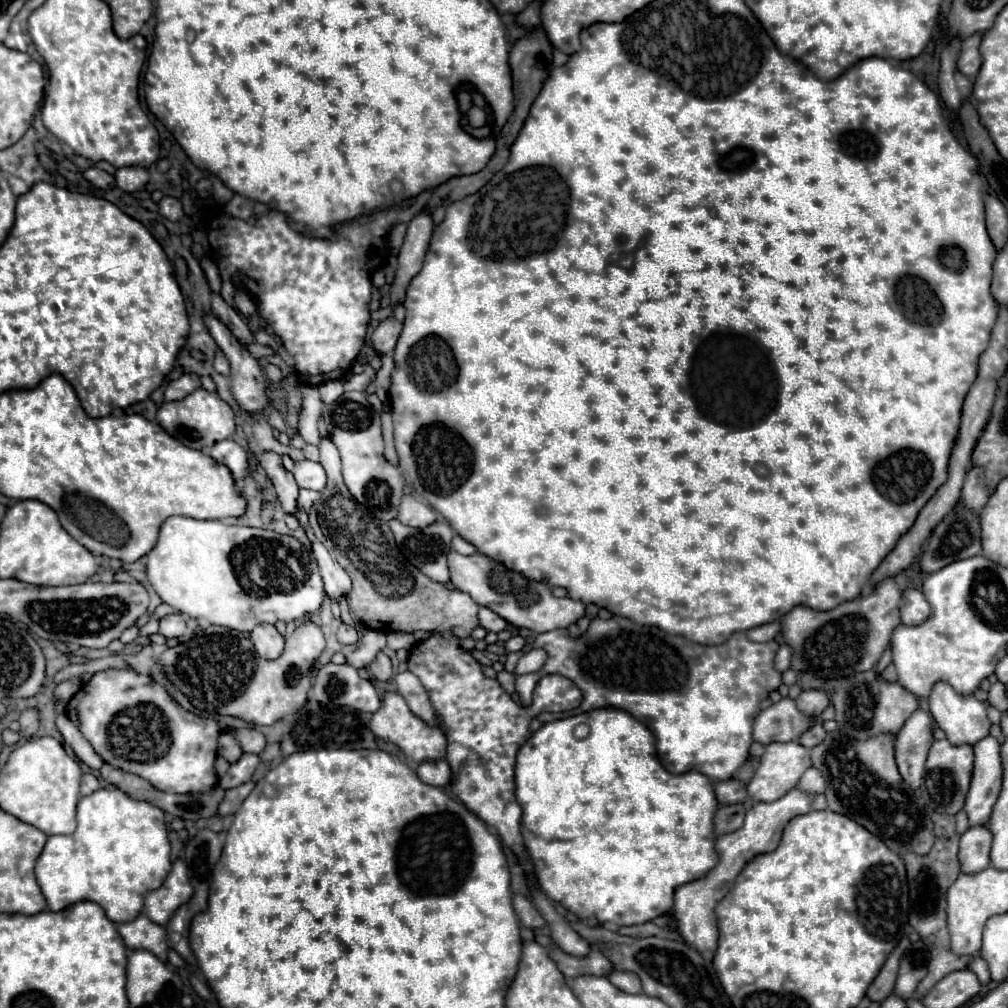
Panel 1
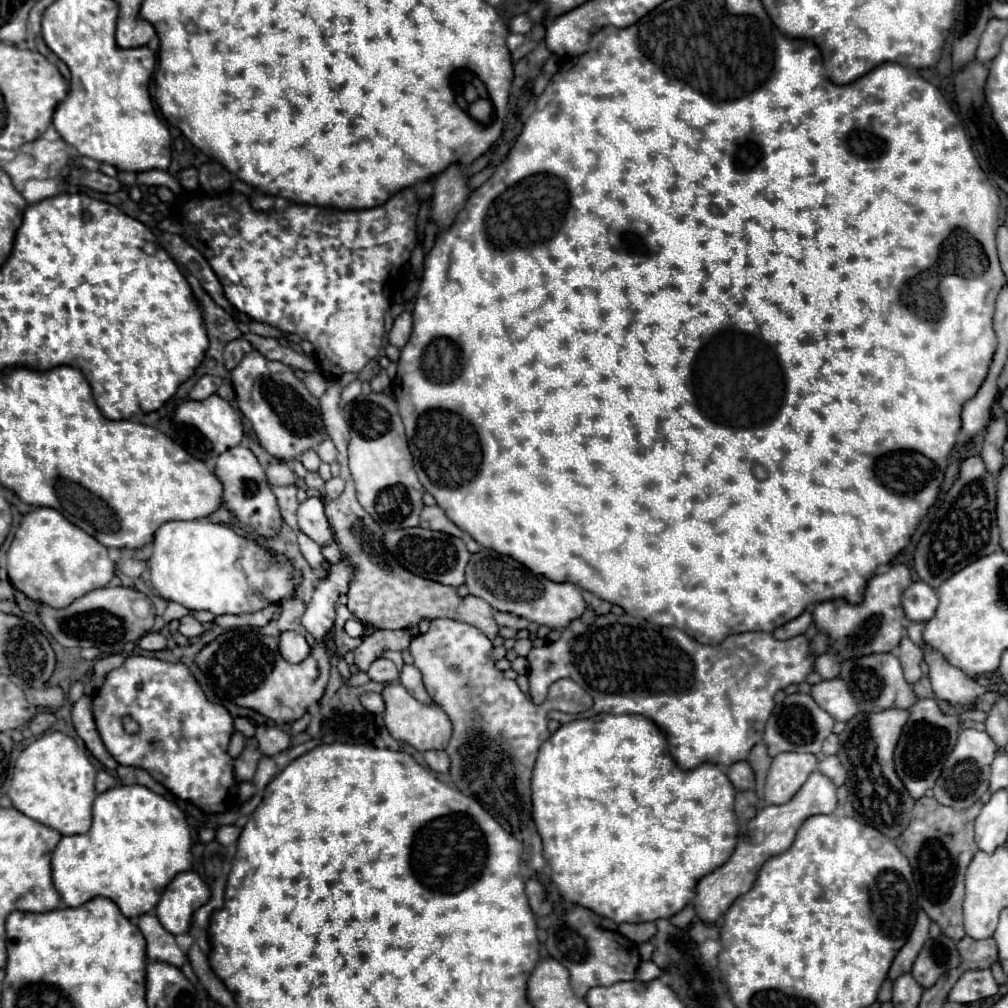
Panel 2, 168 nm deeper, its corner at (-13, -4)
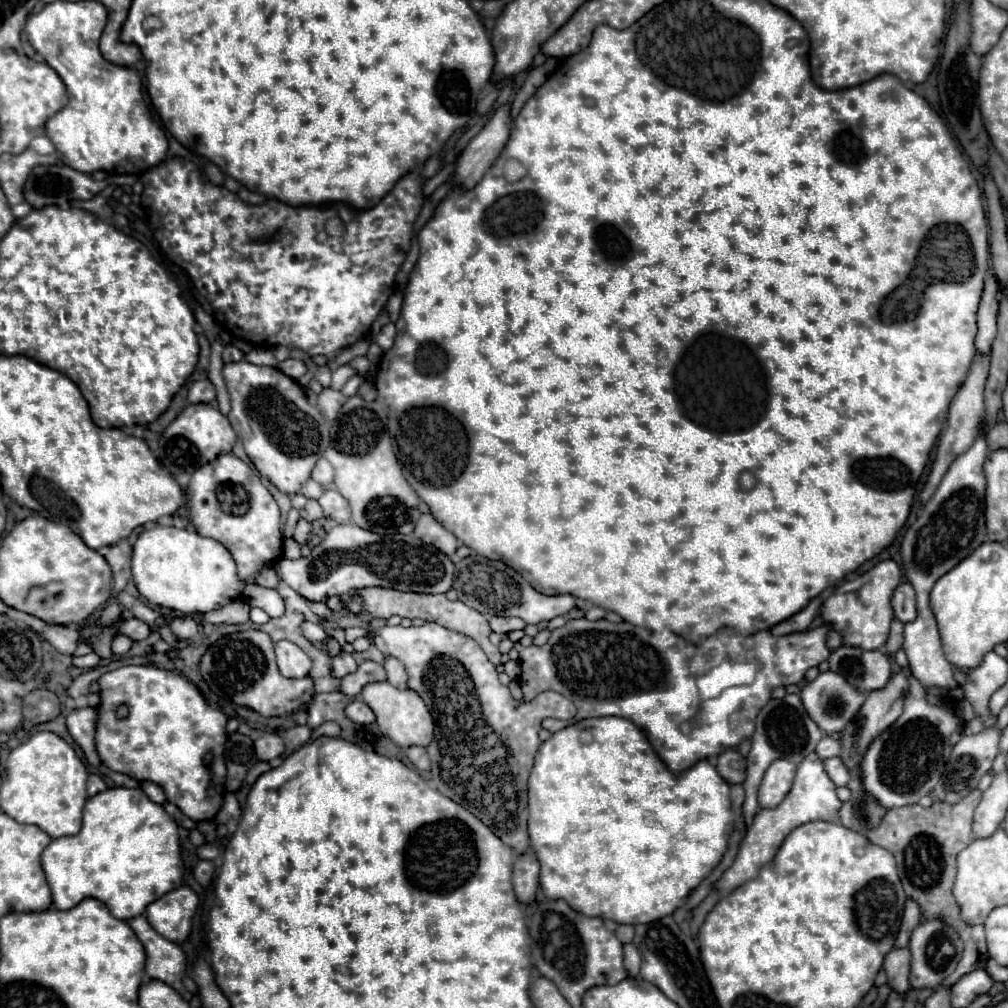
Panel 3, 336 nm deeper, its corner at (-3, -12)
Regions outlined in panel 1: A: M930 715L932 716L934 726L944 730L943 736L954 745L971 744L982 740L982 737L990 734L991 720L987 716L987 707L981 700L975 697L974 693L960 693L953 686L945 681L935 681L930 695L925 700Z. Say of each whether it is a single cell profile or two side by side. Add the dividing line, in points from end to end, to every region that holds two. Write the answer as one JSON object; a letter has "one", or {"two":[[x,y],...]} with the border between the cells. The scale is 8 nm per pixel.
{"A":"one"}

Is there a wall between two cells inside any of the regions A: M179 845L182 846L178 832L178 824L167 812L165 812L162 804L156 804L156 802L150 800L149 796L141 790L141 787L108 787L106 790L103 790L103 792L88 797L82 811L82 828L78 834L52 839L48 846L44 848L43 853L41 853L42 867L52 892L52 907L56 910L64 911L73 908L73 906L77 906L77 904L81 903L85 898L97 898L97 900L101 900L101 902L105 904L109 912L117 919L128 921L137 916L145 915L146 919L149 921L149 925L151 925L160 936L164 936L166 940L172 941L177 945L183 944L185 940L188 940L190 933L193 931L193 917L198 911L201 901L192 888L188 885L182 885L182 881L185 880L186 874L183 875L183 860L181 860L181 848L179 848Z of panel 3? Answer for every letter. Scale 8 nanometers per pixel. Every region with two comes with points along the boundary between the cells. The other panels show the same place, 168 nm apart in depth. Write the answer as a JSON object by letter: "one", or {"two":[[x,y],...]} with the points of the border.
{"A":{"two":[[182,885],[160,895],[145,909],[144,914]]}}

